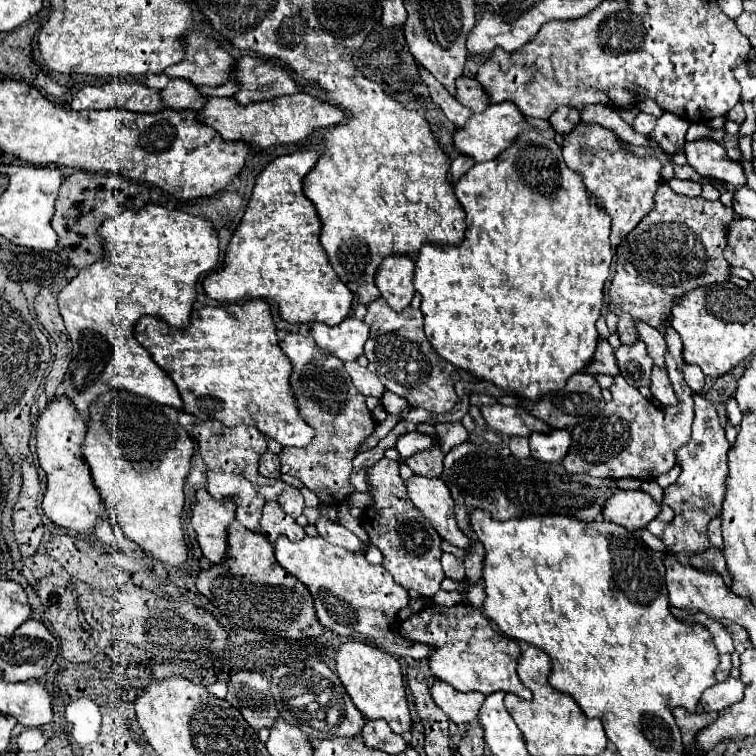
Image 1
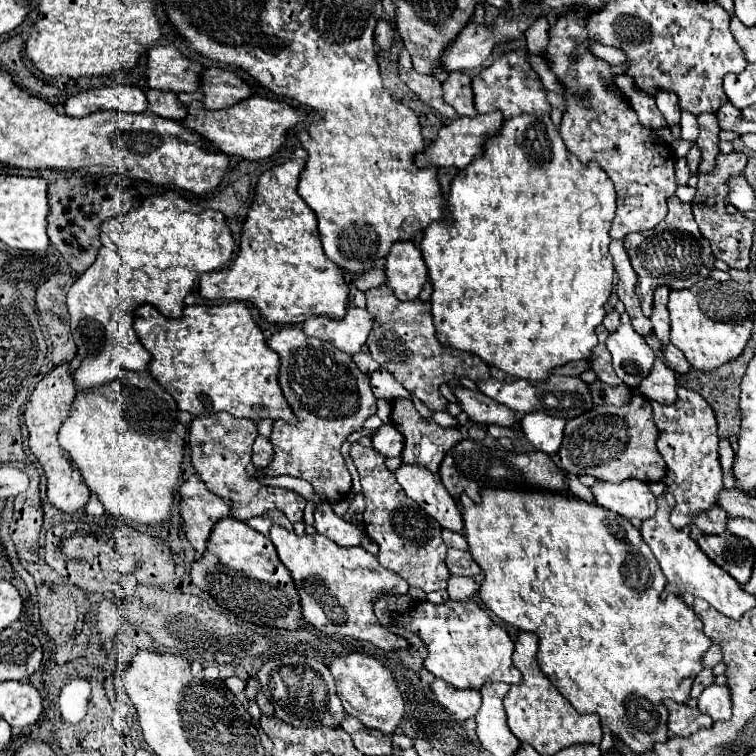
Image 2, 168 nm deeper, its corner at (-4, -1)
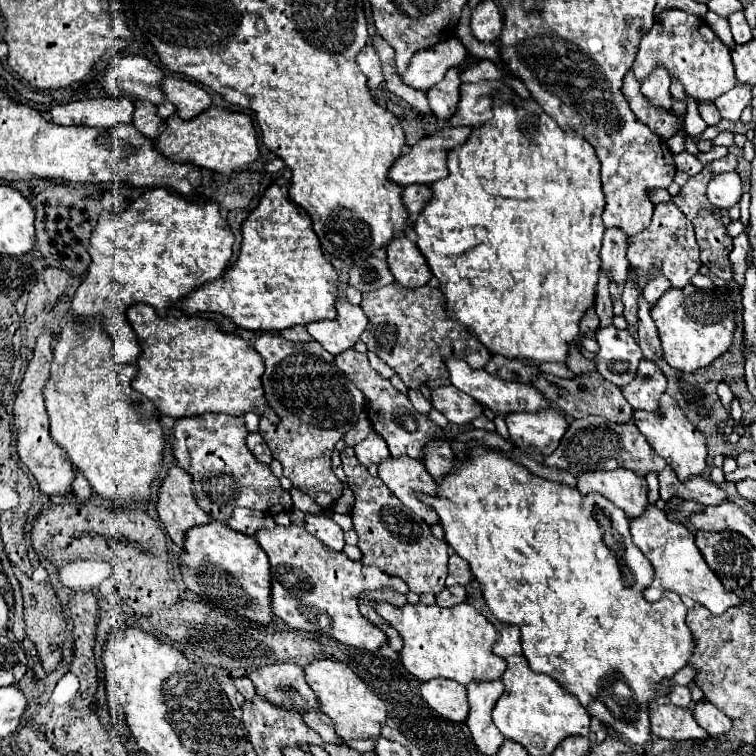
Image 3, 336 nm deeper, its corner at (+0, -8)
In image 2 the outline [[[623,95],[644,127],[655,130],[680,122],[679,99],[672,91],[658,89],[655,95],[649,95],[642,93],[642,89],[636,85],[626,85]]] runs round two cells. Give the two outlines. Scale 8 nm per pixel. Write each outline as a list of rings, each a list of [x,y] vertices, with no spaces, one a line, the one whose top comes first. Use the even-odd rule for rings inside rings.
[[[626,85],[623,95],[637,113],[641,125],[654,130],[669,127],[664,115],[658,110],[653,95],[642,93],[642,89],[636,85]]]
[[[658,89],[654,96],[658,110],[661,111],[669,126],[680,122],[681,107],[675,93],[666,89]]]

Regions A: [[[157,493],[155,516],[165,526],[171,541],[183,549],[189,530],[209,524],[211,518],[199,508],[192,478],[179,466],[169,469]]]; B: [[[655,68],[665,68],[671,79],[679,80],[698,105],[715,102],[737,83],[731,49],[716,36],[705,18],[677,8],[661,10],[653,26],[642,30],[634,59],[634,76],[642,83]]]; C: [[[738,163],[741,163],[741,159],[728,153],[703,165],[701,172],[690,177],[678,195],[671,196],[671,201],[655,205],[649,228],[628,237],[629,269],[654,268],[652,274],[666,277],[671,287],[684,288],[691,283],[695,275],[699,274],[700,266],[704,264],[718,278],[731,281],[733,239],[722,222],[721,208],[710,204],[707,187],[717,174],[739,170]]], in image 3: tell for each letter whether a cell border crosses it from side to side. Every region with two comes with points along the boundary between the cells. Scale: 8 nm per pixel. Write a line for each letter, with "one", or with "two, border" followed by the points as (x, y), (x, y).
A: one
B: one
C: two, border (670, 201), (692, 225), (699, 257), (703, 263)

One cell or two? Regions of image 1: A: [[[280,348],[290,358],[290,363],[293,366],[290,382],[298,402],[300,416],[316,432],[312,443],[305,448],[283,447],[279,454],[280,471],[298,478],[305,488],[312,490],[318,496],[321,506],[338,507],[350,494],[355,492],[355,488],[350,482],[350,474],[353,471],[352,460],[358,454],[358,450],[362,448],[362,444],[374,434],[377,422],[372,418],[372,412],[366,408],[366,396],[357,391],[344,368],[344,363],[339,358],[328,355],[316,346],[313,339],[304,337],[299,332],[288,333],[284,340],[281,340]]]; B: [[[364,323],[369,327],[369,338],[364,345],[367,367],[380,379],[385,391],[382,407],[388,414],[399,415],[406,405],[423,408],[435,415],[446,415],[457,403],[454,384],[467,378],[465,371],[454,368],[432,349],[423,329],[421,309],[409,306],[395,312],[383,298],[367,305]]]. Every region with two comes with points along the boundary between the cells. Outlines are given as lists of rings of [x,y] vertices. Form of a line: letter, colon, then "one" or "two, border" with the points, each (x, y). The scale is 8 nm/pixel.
A: one
B: two, border (385, 391), (391, 390), (397, 395), (401, 395), (407, 404)

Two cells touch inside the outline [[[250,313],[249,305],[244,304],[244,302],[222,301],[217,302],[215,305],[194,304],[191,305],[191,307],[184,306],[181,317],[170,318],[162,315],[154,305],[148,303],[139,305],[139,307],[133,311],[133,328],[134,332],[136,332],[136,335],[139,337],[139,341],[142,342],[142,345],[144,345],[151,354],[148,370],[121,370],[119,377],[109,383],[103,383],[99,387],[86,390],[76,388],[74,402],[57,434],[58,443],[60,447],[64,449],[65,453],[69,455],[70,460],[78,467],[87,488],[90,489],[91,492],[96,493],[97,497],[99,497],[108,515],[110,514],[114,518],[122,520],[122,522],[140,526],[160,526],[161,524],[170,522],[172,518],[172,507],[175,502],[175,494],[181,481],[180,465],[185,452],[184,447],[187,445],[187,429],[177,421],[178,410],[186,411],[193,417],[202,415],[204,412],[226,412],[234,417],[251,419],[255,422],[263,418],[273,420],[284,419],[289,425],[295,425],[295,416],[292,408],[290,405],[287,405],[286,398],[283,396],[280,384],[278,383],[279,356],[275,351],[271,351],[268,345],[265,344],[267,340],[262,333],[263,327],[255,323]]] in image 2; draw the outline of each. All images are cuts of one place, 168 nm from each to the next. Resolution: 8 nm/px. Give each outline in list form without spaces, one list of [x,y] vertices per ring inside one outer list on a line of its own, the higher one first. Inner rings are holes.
[[[217,302],[215,305],[184,306],[181,317],[162,315],[154,305],[139,305],[133,311],[133,328],[139,341],[151,354],[148,372],[153,379],[173,397],[179,410],[193,417],[204,412],[226,412],[234,417],[260,421],[260,419],[284,419],[295,425],[295,416],[278,383],[279,356],[266,345],[262,325],[255,323],[249,305],[244,302]]]
[[[121,370],[119,377],[109,383],[86,390],[76,388],[74,402],[57,434],[58,443],[78,467],[87,488],[99,497],[108,515],[140,526],[160,526],[170,522],[187,445],[187,429],[177,421],[178,410],[173,397],[148,370]]]

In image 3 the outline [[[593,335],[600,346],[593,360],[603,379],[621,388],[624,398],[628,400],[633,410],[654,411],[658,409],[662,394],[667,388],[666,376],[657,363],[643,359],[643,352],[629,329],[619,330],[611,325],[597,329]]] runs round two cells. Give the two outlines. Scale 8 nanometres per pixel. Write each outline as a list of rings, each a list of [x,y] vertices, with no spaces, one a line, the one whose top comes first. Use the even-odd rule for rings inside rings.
[[[611,325],[599,328],[593,334],[600,350],[593,358],[597,371],[611,384],[621,388],[634,380],[643,352],[629,329],[619,330]]]
[[[642,359],[634,380],[621,390],[633,410],[654,411],[660,407],[661,397],[666,388],[666,376],[657,363]]]

